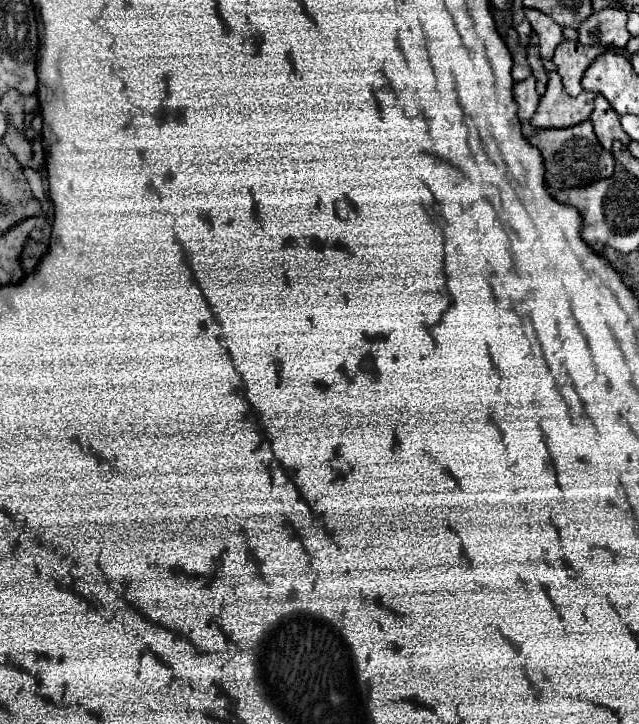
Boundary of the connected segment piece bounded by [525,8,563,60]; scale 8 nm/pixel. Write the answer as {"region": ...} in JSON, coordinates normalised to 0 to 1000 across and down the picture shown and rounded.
{"region":[[[831,11],[822,14],[822,25],[828,28],[831,39],[834,39],[837,47],[844,50],[844,72],[847,72],[847,80],[862,83],[869,66],[872,66],[872,64],[878,61],[878,55],[881,55],[878,39],[875,39],[859,22],[850,22],[847,17],[837,17],[837,14],[831,14]]]}

